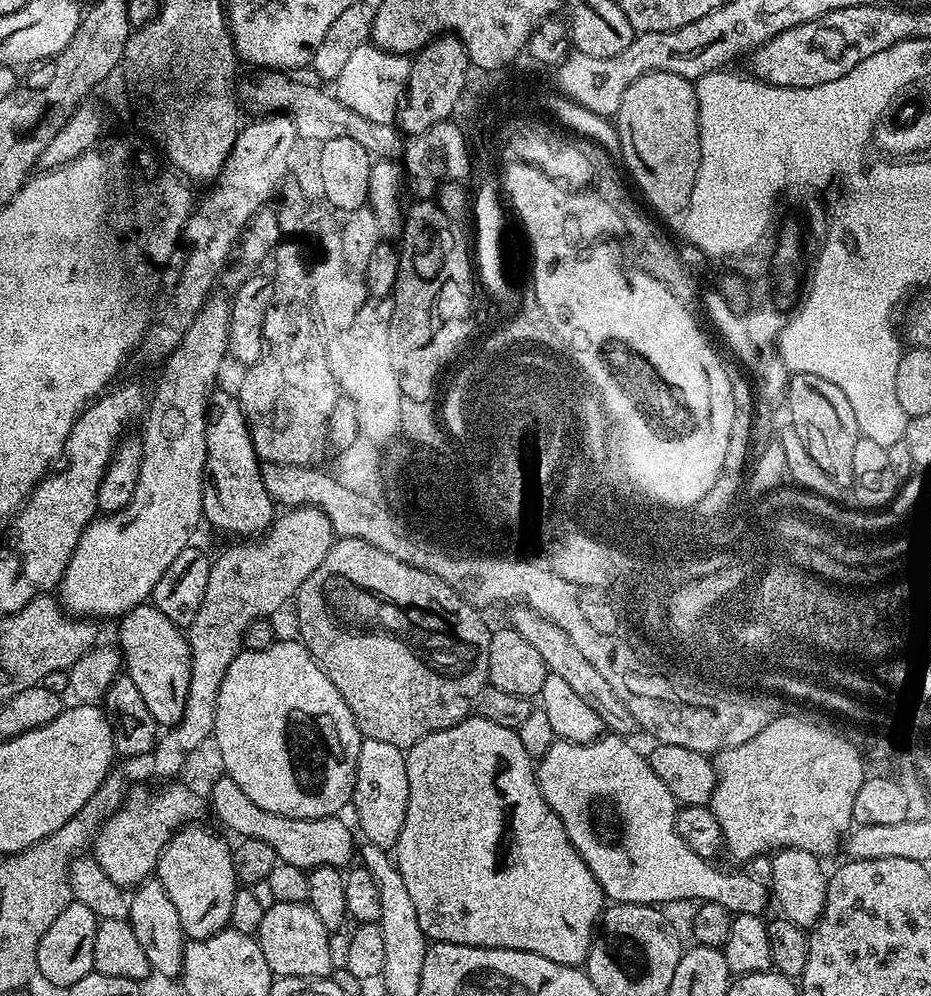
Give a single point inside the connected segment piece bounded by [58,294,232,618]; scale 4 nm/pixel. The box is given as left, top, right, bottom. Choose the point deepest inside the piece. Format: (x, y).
(121, 555)

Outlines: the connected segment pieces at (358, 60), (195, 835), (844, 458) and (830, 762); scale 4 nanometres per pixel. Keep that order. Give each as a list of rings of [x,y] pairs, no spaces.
[[[371,42],[363,44],[358,46],[358,50],[354,50],[353,56],[346,61],[346,66],[342,66],[342,74],[336,76],[334,95],[343,106],[349,107],[363,118],[368,118],[370,122],[392,124],[396,119],[411,65],[408,56],[394,56]]]
[[[184,826],[172,835],[172,841],[162,850],[154,873],[155,879],[160,880],[162,886],[166,886],[166,894],[170,894],[170,902],[174,902],[178,910],[178,918],[182,922],[182,930],[188,940],[210,938],[229,927],[230,909],[234,907],[234,894],[238,887],[230,844],[214,833],[196,827],[200,826]]]
[[[799,371],[791,373],[788,389],[792,396],[790,418],[799,437],[806,444],[807,453],[834,482],[838,482],[838,486],[852,486],[854,446],[858,446],[861,434],[858,418],[854,418],[854,410],[850,401],[846,399],[846,394],[842,394],[842,390],[834,386],[834,382],[818,378],[818,374]]]
[[[778,715],[770,720],[762,734],[754,734],[750,742],[715,753],[716,789],[710,807],[714,818],[718,818],[718,826],[722,826],[727,855],[736,860],[752,860],[767,848],[797,848],[827,858],[835,848],[841,847],[853,827],[854,797],[866,775],[863,759],[860,748],[851,739],[848,741],[800,716]]]

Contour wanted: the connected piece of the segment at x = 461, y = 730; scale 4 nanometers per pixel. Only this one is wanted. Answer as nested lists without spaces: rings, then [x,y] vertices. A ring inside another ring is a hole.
[[[473,714],[446,730],[426,734],[426,738],[422,738],[407,749],[404,761],[406,782],[410,782],[410,798],[406,802],[406,822],[402,822],[402,834],[398,834],[394,859],[396,868],[402,874],[402,882],[406,882],[406,890],[414,901],[414,910],[418,910],[418,926],[422,926],[429,941],[475,948],[522,950],[530,954],[538,954],[542,958],[550,958],[550,962],[558,962],[571,968],[583,965],[592,948],[598,921],[606,907],[606,897],[602,886],[594,878],[590,866],[586,866],[578,850],[574,850],[566,834],[566,826],[562,826],[558,814],[554,814],[552,807],[545,802],[542,790],[536,781],[534,758],[526,754],[526,746],[522,746],[519,731],[498,726],[498,722],[490,722],[479,714]]]

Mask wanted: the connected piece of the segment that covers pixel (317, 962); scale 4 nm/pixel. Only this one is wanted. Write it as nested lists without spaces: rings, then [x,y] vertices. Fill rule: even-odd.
[[[276,902],[264,910],[262,926],[258,926],[255,934],[273,977],[289,976],[319,980],[331,977],[334,972],[332,940],[328,936],[331,936],[329,928],[322,926],[318,914],[314,914],[307,902]]]

